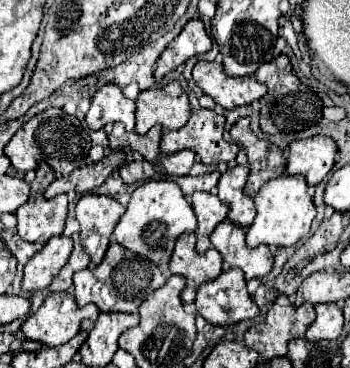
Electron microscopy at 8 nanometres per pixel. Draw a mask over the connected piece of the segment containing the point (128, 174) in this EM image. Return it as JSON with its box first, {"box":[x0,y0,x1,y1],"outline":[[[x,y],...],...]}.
{"box":[119,161,157,185],"outline":[[[133,161],[133,163],[127,163],[119,169],[121,173],[121,179],[131,185],[131,183],[137,183],[137,181],[147,181],[147,179],[153,179],[157,175],[157,167],[149,161]]]}

